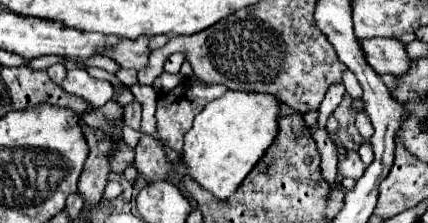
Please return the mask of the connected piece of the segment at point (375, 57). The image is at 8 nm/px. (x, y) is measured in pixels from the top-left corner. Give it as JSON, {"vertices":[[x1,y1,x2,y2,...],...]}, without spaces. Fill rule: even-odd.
{"vertices":[[396,38,362,40,362,50,366,54,368,64,378,74,404,76,410,68,410,56,406,52,406,44]]}

